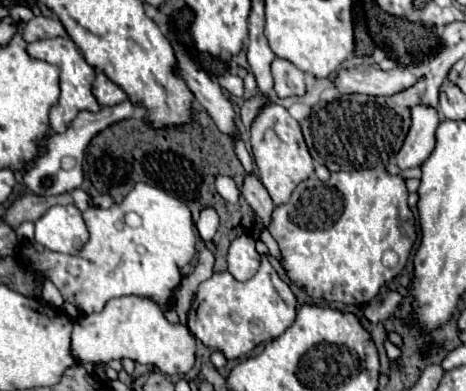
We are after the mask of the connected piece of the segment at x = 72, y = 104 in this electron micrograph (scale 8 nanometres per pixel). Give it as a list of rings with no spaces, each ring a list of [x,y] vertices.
[[[56,36],[56,38],[38,40],[38,42],[28,44],[26,52],[36,60],[44,60],[44,62],[54,64],[54,66],[60,68],[60,100],[50,110],[50,128],[54,128],[54,132],[64,130],[64,126],[68,126],[68,122],[72,122],[72,118],[76,118],[76,114],[82,112],[82,110],[88,110],[88,112],[100,110],[96,98],[92,96],[94,68],[86,64],[82,52],[76,48],[76,44],[70,38]]]

